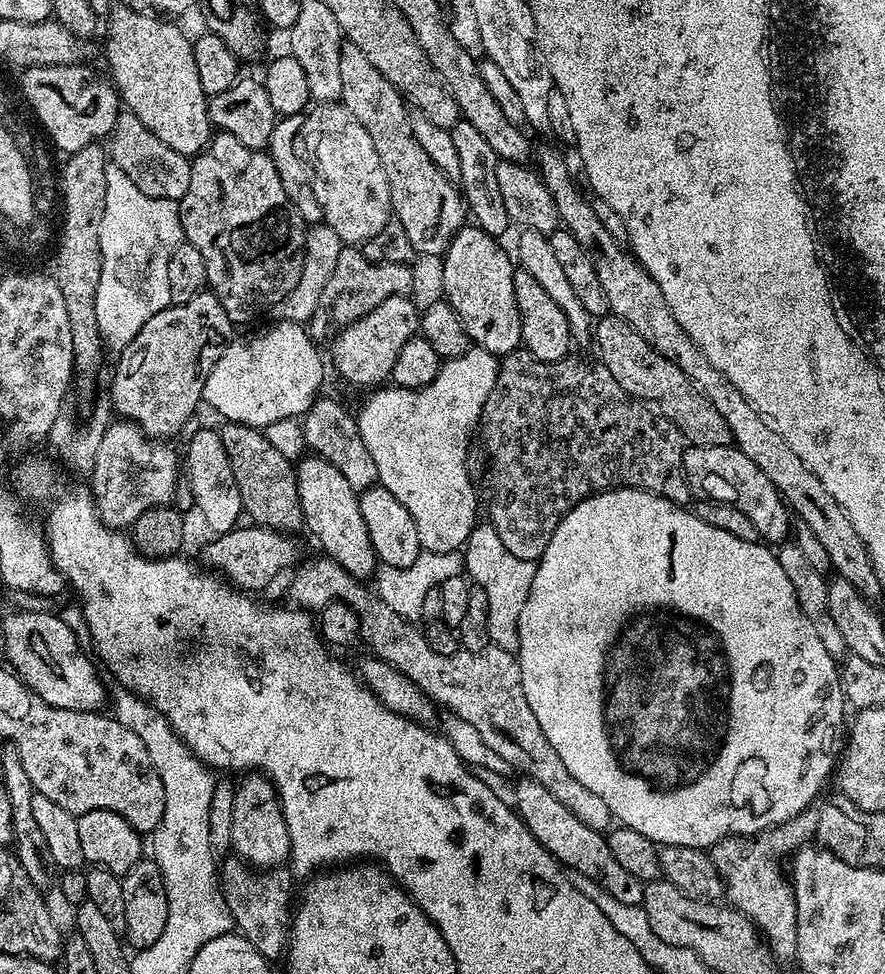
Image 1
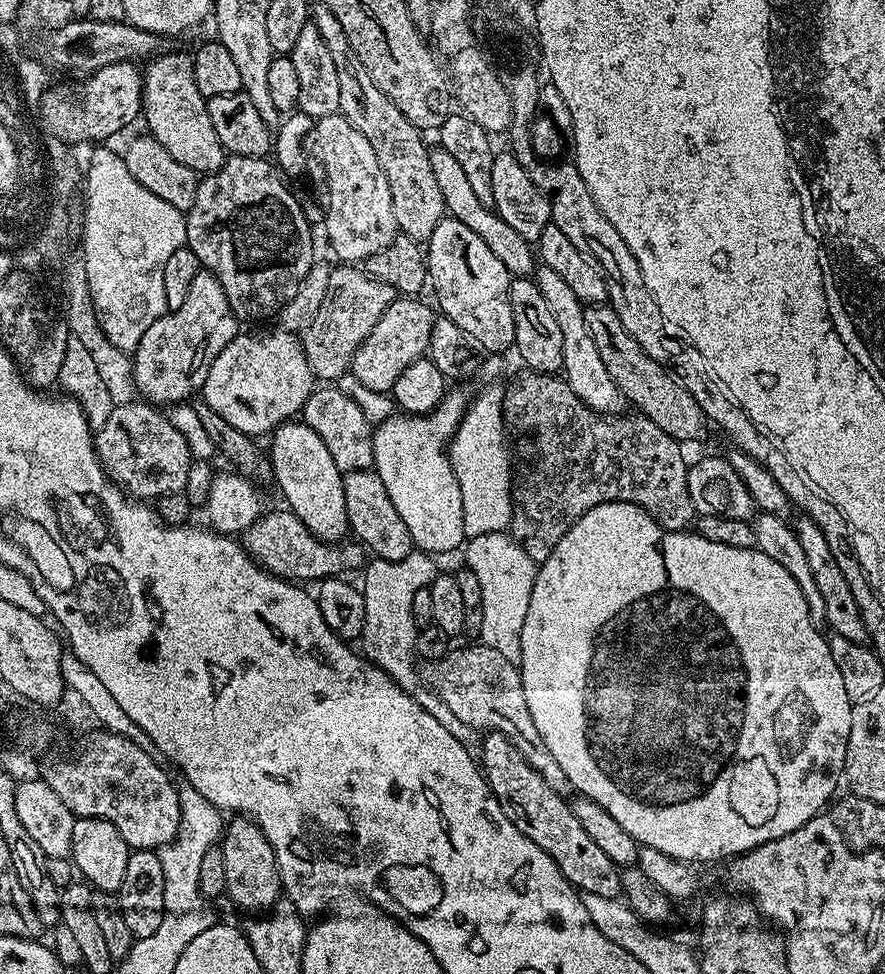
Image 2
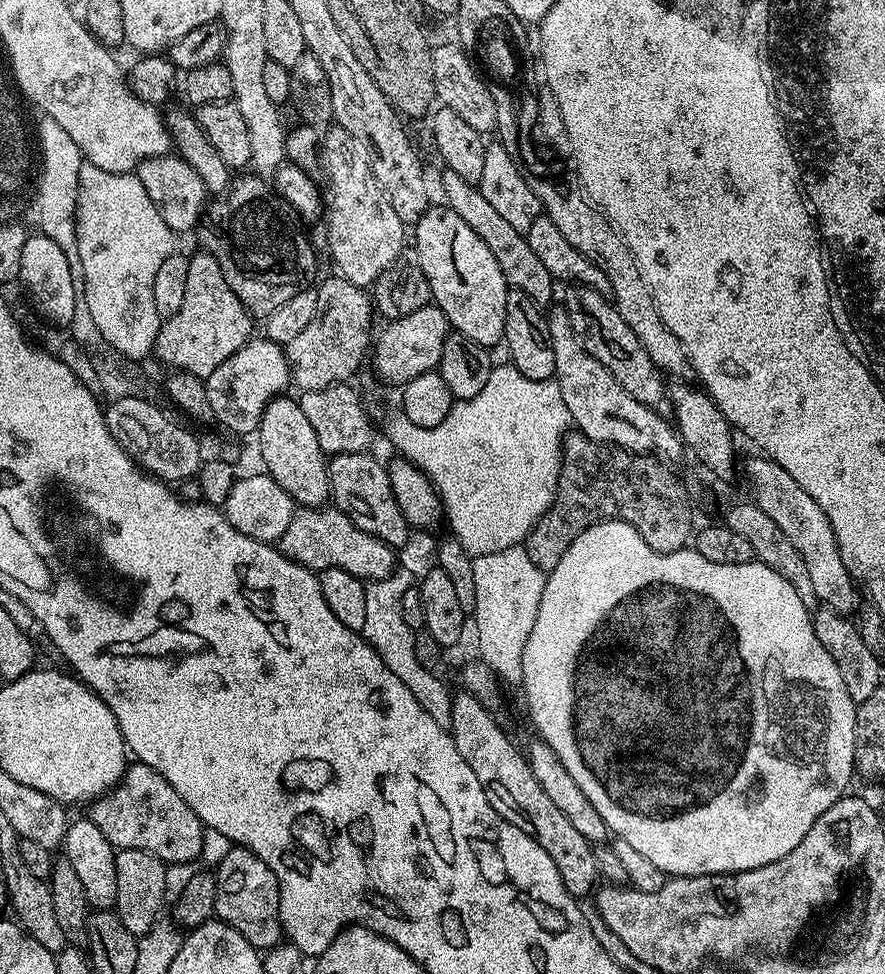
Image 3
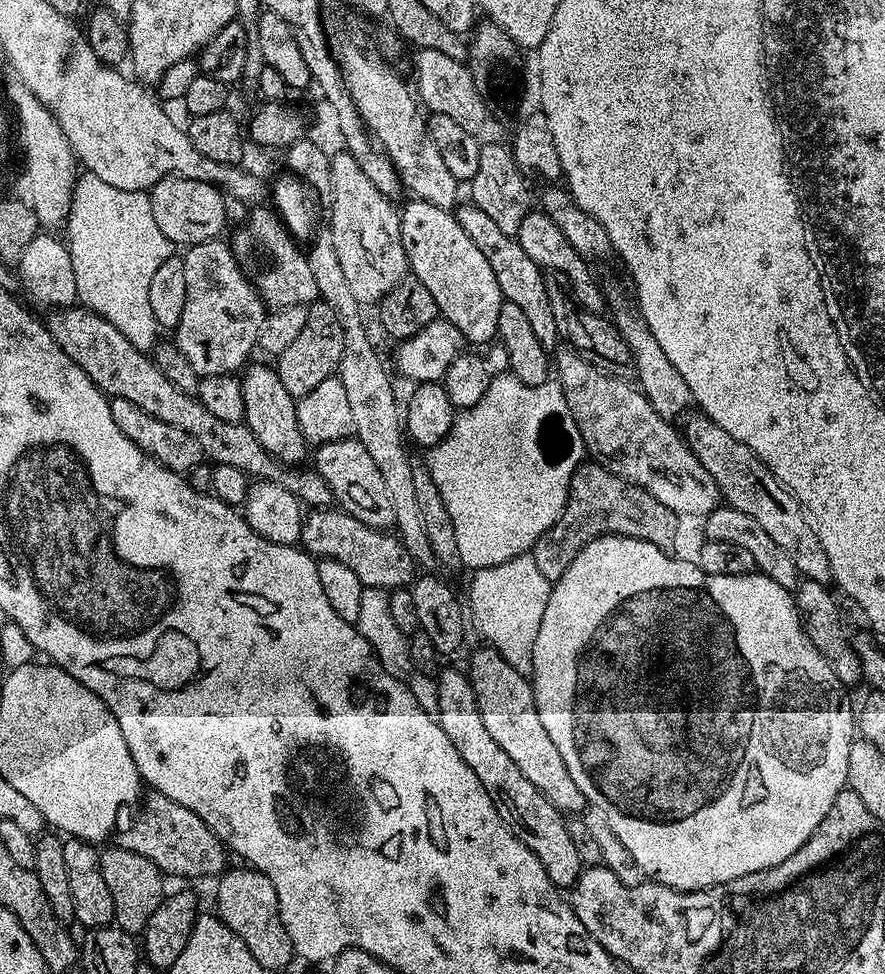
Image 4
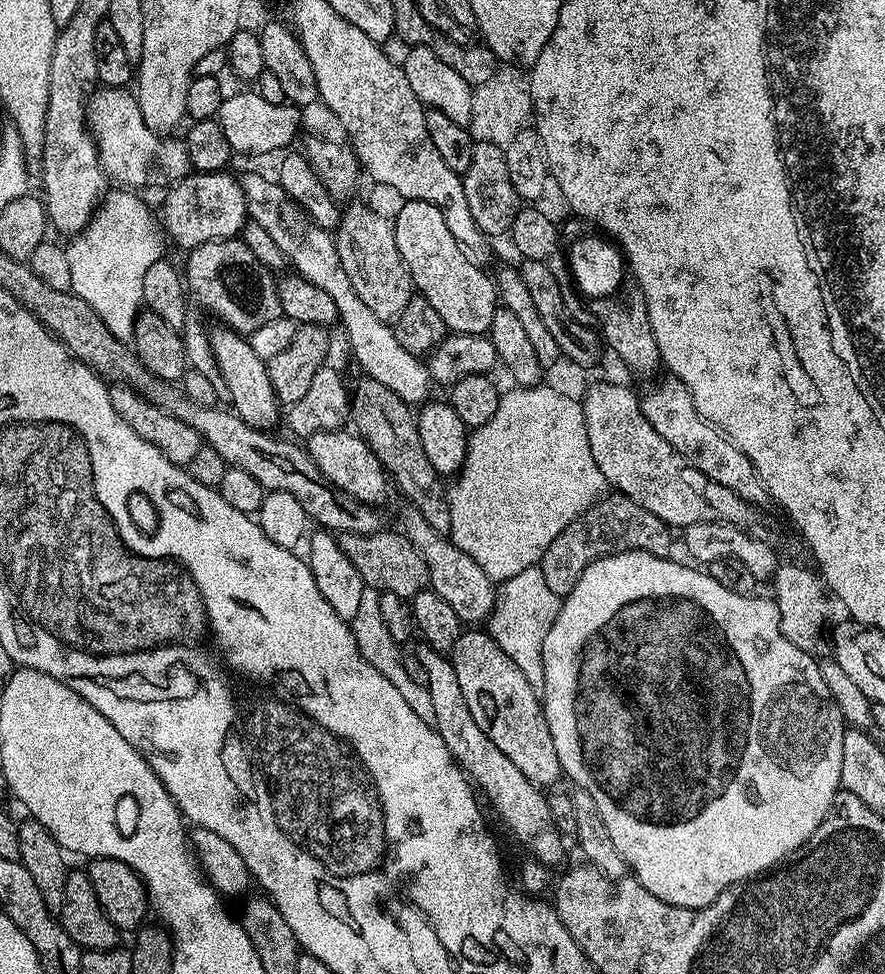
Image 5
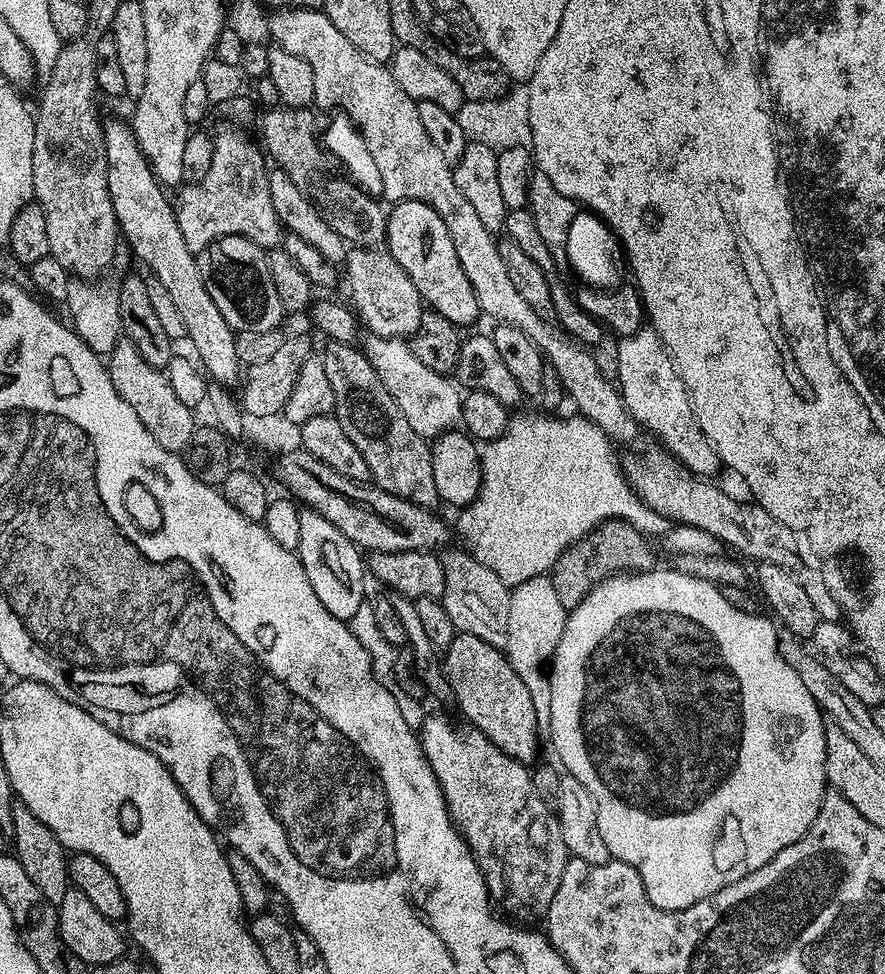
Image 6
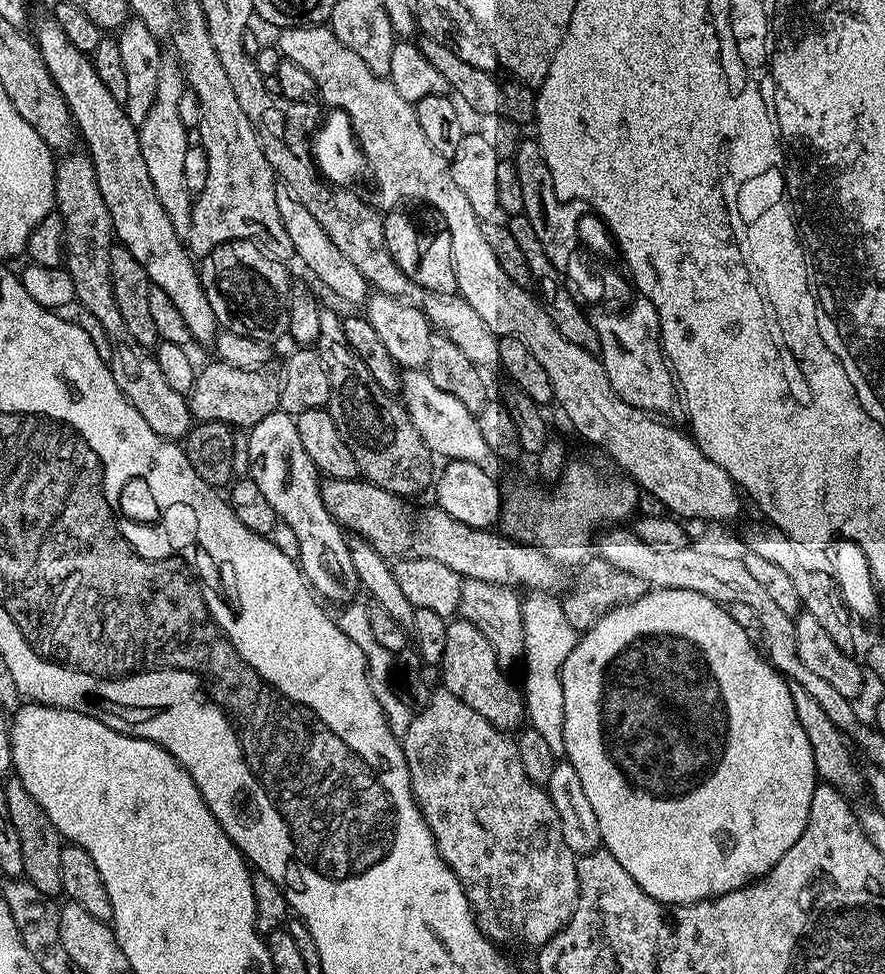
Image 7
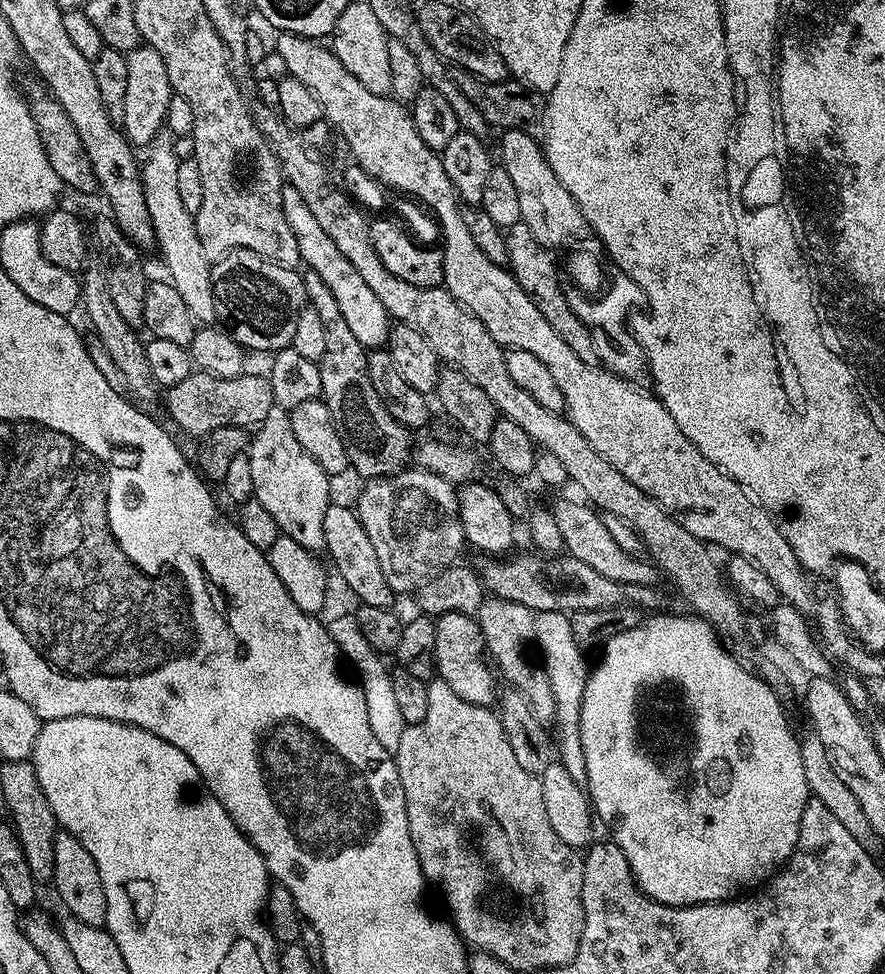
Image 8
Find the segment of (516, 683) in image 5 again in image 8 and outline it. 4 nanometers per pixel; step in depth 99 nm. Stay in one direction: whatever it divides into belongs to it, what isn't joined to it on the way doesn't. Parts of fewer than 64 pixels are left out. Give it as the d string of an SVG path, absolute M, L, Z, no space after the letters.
M451 612L435 617L435 621L434 642L436 643L436 670L439 679L444 680L446 686L450 686L454 694L458 694L458 698L466 698L466 702L485 706L495 705L498 700L497 677L485 660L484 635L480 629L479 619L476 616Z

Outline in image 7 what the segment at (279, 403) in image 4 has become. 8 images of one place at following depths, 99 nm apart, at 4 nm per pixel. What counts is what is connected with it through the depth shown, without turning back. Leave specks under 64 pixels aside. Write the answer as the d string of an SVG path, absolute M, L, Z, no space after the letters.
M54 18L37 22L34 39L37 50L46 62L46 70L50 70L50 78L54 78L66 106L72 111L74 128L79 139L81 136L88 143L86 155L94 166L98 190L102 190L102 202L106 202L106 210L110 210L115 239L128 248L130 254L134 254L134 258L138 258L138 263L146 270L148 281L152 286L163 290L170 297L170 302L174 302L175 308L182 313L186 326L190 326L193 341L197 345L199 343L211 345L218 331L216 315L214 310L210 310L210 302L206 298L206 290L200 281L197 265L181 233L174 230L170 218L166 218L166 210L162 210L162 204L158 202L158 194L154 194L154 182L150 182L150 173L146 171L146 161L142 158L138 125L130 122L128 111L124 109L121 100L114 98L110 90L102 86L102 78L98 78L98 70L94 70L89 53L80 52L78 46L73 46L70 38L66 38L66 33L62 31L62 26L58 26Z

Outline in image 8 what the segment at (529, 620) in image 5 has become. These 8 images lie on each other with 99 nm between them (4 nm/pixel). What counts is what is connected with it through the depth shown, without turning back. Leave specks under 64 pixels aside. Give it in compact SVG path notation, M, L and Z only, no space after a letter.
M538 612L536 613L536 642L535 647L538 649L539 656L539 648L540 648L540 656L544 661L542 661L542 667L544 673L546 674L546 678L550 680L550 690L554 690L554 706L556 707L556 719L554 721L554 744L558 749L558 760L559 763L564 764L566 766L566 771L569 772L570 778L574 778L574 782L578 782L581 786L587 785L588 779L586 778L586 766L585 759L582 758L582 740L580 738L580 707L582 706L582 694L586 690L586 682L588 681L588 673L590 671L589 665L584 665L584 656L585 653L582 651L580 647L580 641L576 639L576 635L574 634L574 630L572 629L571 619L565 613L562 612Z

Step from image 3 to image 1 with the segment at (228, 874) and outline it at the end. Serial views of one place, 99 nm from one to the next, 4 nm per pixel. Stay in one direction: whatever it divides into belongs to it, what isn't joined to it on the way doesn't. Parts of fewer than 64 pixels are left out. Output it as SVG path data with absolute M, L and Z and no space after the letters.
M248 774L244 778L244 781L239 781L234 794L234 823L230 834L232 852L256 870L283 865L289 859L292 847L280 800L276 797L276 787L264 774Z

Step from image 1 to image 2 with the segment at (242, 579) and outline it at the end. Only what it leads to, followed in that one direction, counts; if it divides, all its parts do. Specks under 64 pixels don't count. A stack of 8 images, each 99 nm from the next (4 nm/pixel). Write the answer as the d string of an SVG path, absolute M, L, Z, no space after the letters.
M281 510L281 512L268 512L265 511L263 515L261 515L259 520L256 520L251 524L248 529L246 529L242 534L242 543L244 549L248 551L248 556L255 564L260 565L261 568L266 572L272 573L274 576L279 576L281 580L290 580L293 582L305 582L304 580L313 580L313 582L319 582L322 580L331 580L333 578L343 577L345 574L352 574L348 572L356 572L359 573L361 569L365 567L366 564L366 549L363 544L359 542L351 542L352 544L348 544L349 542L329 542L327 540L320 540L314 533L311 532L307 526L297 518L294 513L289 512L287 510Z

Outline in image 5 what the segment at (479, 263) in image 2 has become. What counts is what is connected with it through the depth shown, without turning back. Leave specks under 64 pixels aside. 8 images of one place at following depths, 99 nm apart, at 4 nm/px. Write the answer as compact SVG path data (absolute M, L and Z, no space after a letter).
M404 200L401 205L400 213L394 216L396 245L398 254L402 254L404 264L412 276L415 291L424 296L426 302L434 306L434 310L438 310L445 329L449 333L485 335L498 307L497 285L493 277L491 275L488 277L484 273L485 269L476 263L475 259L454 238L454 234L450 234L450 226L446 226L446 218L442 218L442 210L438 210L438 206L421 200Z

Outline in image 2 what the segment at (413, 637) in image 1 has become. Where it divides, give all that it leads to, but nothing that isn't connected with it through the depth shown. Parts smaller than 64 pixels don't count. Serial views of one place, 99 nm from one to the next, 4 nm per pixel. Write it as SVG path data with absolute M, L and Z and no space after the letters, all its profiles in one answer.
M479 642L473 644L473 648L453 647L442 658L423 665L422 675L428 691L438 694L438 698L450 706L450 711L471 728L502 734L519 750L522 758L530 762L533 770L542 774L550 790L567 793L570 785L566 774L562 774L562 766L554 762L554 754L550 754L546 742L542 742L542 734L538 734L538 726L534 726L534 718L530 718L530 706L526 706L526 690L522 686L519 667L506 662L498 650L490 650Z

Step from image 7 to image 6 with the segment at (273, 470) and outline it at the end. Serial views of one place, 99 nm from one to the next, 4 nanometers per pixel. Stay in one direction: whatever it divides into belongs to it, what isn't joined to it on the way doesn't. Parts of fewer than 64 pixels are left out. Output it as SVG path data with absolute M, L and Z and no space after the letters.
M311 510L301 511L298 542L298 555L310 586L314 586L314 594L318 594L318 602L322 602L322 606L326 606L326 610L330 610L334 618L345 622L354 618L358 606L366 603L366 560L361 549L350 542L350 538L346 538L346 534L342 534L342 530L334 526L334 522L326 522L322 514Z

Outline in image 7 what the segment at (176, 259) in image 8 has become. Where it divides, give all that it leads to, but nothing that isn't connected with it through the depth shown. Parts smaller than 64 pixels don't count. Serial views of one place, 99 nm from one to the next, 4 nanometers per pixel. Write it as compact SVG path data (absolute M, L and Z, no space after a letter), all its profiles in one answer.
M161 63L158 70L158 94L154 98L154 106L150 106L150 114L146 114L146 118L138 125L138 131L142 158L146 161L146 171L150 173L150 182L154 182L154 194L158 194L158 202L162 204L162 210L166 210L166 218L170 218L174 230L186 234L192 225L192 205L194 203L193 193L186 190L185 168L183 167L186 150L190 146L190 140L188 140L190 130L178 114L178 98L182 98L182 94L186 91L186 81L184 73L180 71L179 63L171 63Z

